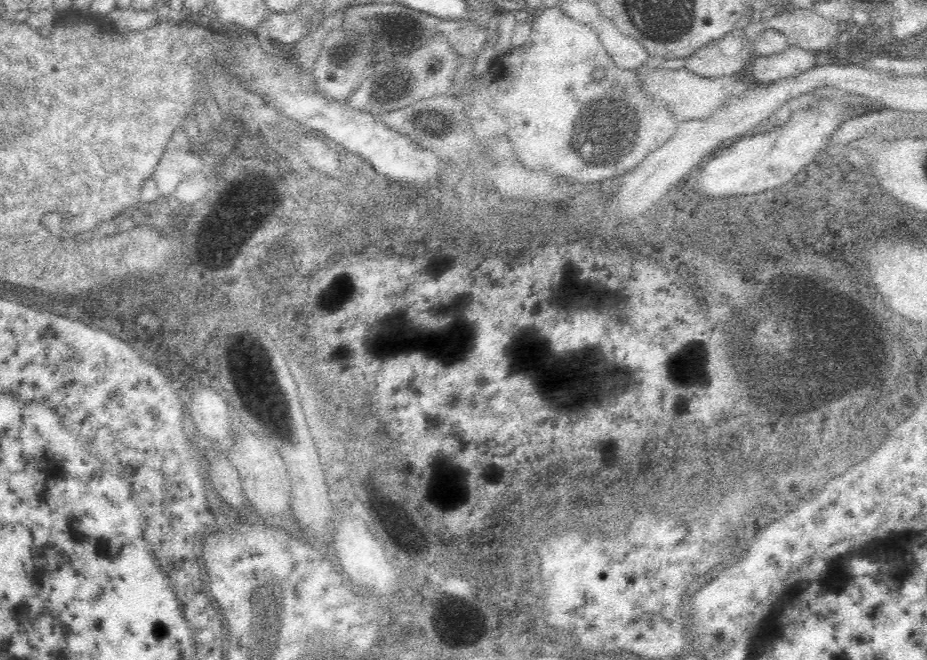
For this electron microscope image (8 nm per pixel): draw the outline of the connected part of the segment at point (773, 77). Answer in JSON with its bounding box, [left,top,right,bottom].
[751,46,819,83]

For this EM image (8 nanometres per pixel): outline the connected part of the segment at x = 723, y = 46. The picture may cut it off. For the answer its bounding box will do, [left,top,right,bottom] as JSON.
[681,28,753,78]

